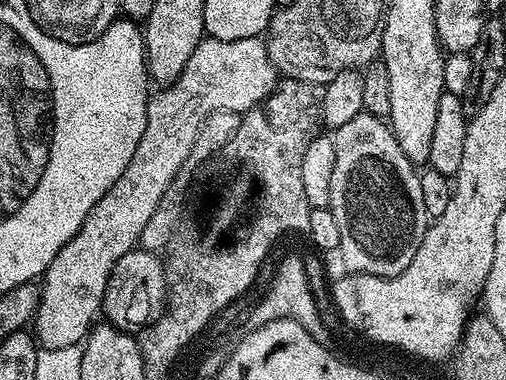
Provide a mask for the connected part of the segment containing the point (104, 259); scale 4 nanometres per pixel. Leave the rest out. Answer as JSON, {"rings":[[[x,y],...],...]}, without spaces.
{"rings":[[[209,36],[201,40],[199,46],[195,46],[195,54],[191,54],[190,61],[187,62],[187,66],[183,66],[183,74],[179,74],[177,81],[150,95],[147,126],[143,130],[139,146],[135,146],[135,158],[131,158],[119,182],[115,182],[115,186],[111,186],[111,190],[107,190],[107,194],[99,198],[99,202],[93,207],[91,214],[87,214],[75,238],[71,238],[71,242],[67,242],[67,246],[59,250],[55,262],[51,262],[51,266],[40,281],[41,301],[35,317],[35,325],[37,324],[35,336],[44,347],[62,348],[72,344],[80,345],[88,337],[95,324],[93,319],[99,316],[105,303],[107,282],[115,262],[119,262],[123,254],[132,252],[138,247],[143,226],[147,226],[151,214],[155,214],[155,206],[159,206],[159,198],[167,194],[167,186],[171,186],[175,174],[179,174],[183,162],[187,162],[187,154],[191,154],[191,146],[195,146],[205,119],[212,112],[224,108],[244,114],[250,108],[258,107],[265,97],[273,93],[278,83],[279,73],[268,56],[268,46],[261,36],[239,38],[235,42]]]}

